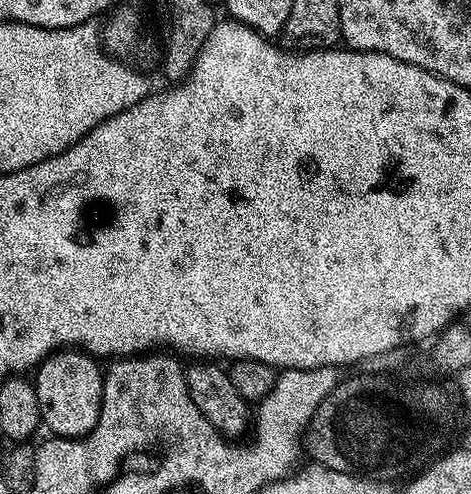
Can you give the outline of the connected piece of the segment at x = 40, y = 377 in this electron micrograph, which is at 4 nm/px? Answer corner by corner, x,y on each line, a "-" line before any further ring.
62,347
50,353
36,366
31,377
33,390
37,396
44,428
49,428
50,434
76,439
96,427
101,414
103,369
92,360
96,361
80,348

